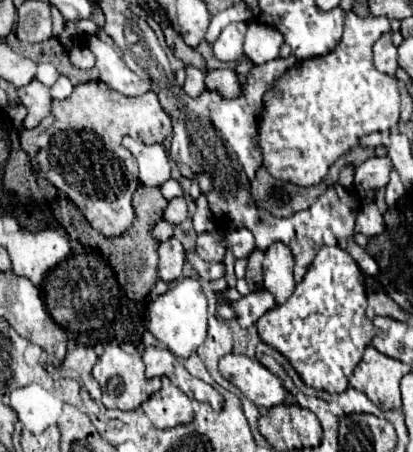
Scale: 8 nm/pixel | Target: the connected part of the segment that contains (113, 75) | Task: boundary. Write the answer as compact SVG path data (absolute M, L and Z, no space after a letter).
M86 36L84 46L96 56L96 68L100 70L100 80L114 92L122 92L124 96L142 96L150 90L150 84L136 76L122 60L120 52L100 40L98 36Z

